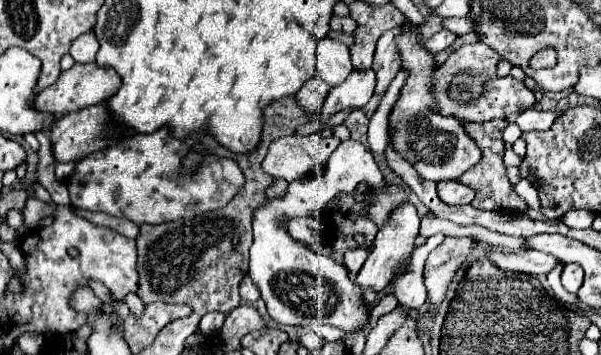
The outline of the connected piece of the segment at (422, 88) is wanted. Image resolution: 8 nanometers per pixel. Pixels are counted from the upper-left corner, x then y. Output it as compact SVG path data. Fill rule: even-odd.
M406 19L400 25L400 37L396 37L396 45L400 49L400 67L402 71L408 71L408 79L400 89L398 101L394 103L388 117L388 129L392 129L392 147L398 149L398 153L402 153L402 157L410 165L414 165L414 169L424 179L430 181L458 179L464 171L468 171L480 161L482 153L476 141L468 137L468 131L464 129L464 121L460 121L454 115L446 117L432 109L432 105L436 105L432 85L434 85L434 73L438 65L434 53L424 47L418 29L420 29L418 25Z

